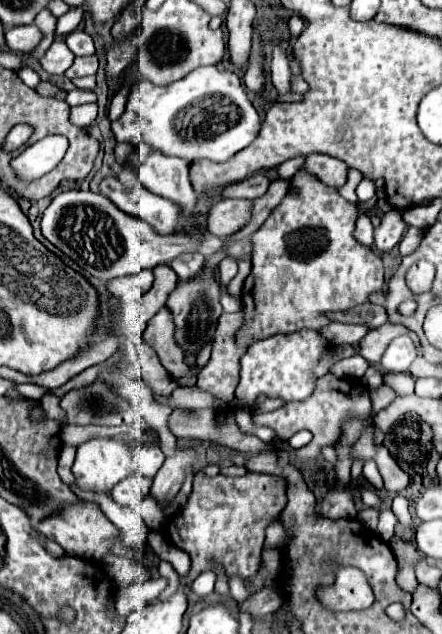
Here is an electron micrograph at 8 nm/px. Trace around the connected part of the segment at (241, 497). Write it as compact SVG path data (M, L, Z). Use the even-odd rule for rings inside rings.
M197 471L193 477L193 491L183 511L171 517L177 531L167 531L169 539L189 553L191 579L209 569L209 559L223 563L227 575L251 577L259 569L259 555L265 543L265 527L285 507L287 481L269 473L247 473L245 477L207 477Z

